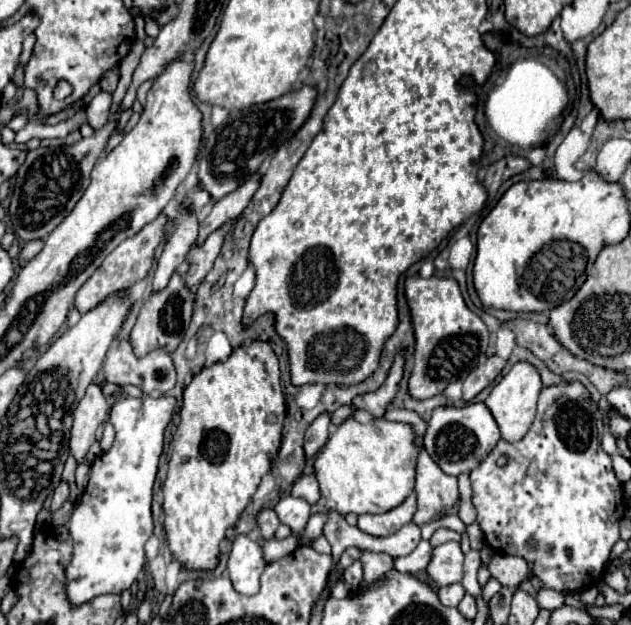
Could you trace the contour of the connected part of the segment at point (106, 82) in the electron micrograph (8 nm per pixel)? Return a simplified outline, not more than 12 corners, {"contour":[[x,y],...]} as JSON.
{"contour":[[119,66],[105,72],[101,89],[113,93],[119,80]]}

